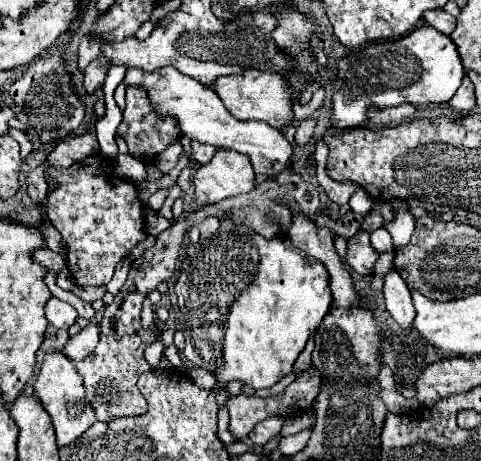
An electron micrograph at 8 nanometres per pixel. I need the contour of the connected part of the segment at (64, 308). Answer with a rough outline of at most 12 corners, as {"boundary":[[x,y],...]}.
{"boundary":[[56,297],[46,303],[46,319],[56,329],[76,321],[76,309]]}

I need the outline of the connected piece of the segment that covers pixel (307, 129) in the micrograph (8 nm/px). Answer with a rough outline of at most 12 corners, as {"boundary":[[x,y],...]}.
{"boundary":[[302,121],[296,131],[296,143],[300,149],[310,149],[314,123]]}

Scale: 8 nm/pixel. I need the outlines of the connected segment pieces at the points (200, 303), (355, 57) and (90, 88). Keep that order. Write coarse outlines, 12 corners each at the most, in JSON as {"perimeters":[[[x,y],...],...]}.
{"perimeters":[[[220,223],[176,283],[182,353],[268,389],[328,313],[290,239]],[[420,25],[338,61],[332,127],[370,105],[446,103],[464,79],[450,35]],[[92,61],[84,71],[84,89],[94,95],[102,87],[106,73]]]}

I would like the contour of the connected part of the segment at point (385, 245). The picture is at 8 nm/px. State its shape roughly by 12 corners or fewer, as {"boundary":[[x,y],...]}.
{"boundary":[[384,228],[370,233],[380,253],[393,250],[392,237]]}

